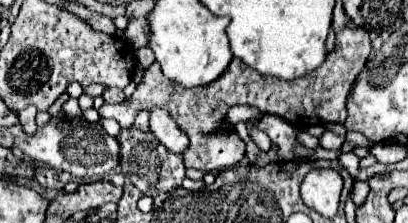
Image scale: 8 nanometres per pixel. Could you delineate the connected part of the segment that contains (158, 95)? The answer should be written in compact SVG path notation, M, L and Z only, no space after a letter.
M345 28L341 34L337 34L337 46L333 52L327 54L323 66L319 66L313 74L307 74L305 78L297 80L281 80L273 76L263 76L255 68L245 66L239 58L233 58L229 68L223 72L219 80L207 86L197 86L197 88L183 88L181 84L167 80L161 74L161 68L157 62L153 62L137 86L135 94L129 98L129 102L119 102L119 104L103 104L99 108L101 118L115 118L121 128L129 128L134 123L135 117L141 110L153 110L161 108L167 110L169 116L187 132L191 146L183 154L185 166L187 168L197 168L203 172L213 172L213 170L225 170L233 168L241 162L245 156L245 142L235 134L235 136L223 136L215 134L227 114L227 110L235 104L249 104L255 108L261 108L263 112L275 114L285 118L297 128L313 126L313 124L329 124L337 122L343 124L347 118L345 110L345 100L349 96L349 90L359 76L359 72L365 68L369 54L371 54L371 36L365 28Z

